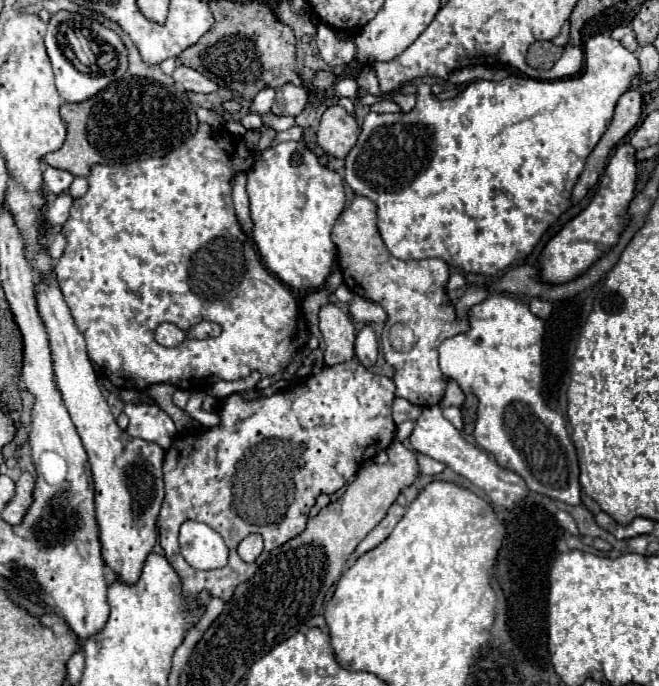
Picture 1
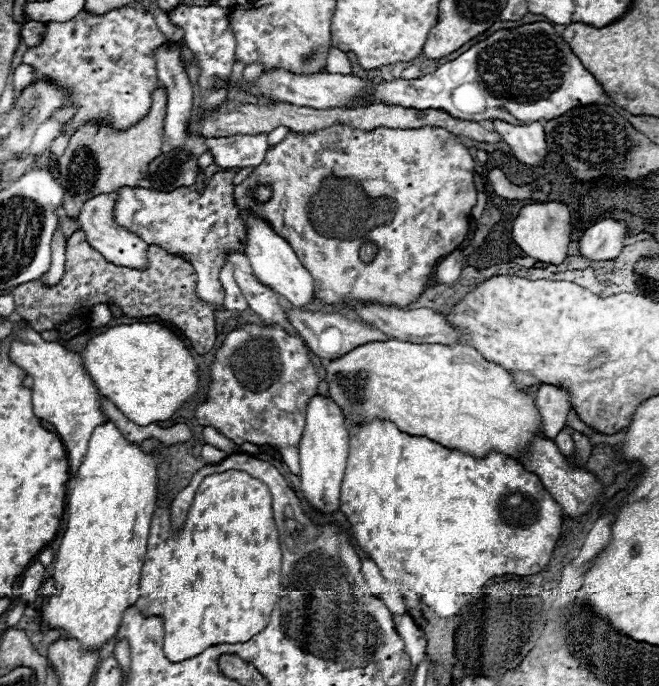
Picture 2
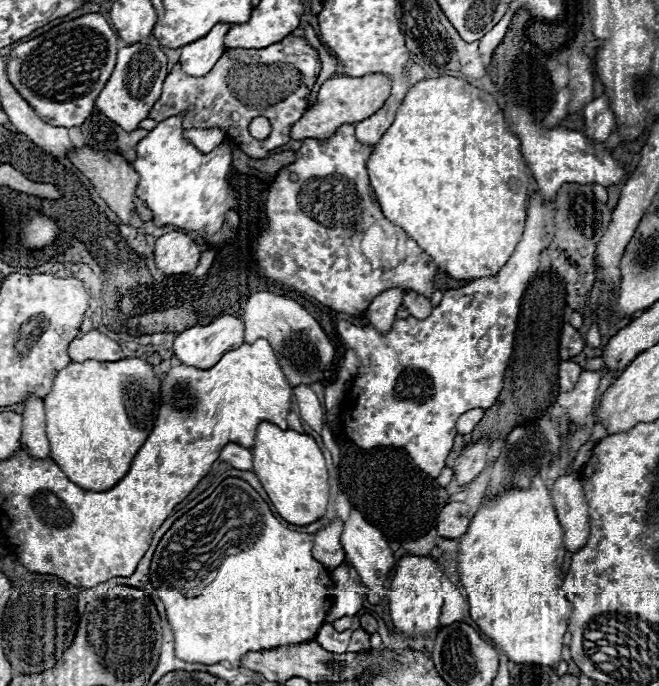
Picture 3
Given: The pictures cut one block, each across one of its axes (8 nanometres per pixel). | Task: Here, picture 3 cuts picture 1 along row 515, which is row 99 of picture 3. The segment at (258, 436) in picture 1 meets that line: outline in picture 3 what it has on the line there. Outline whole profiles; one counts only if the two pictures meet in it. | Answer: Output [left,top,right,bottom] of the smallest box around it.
[150,34,318,160]

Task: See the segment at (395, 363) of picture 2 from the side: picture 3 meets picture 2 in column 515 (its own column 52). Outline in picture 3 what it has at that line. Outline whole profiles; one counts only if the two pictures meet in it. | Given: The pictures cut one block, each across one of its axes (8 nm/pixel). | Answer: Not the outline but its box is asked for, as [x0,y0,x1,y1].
[44,358,160,492]

